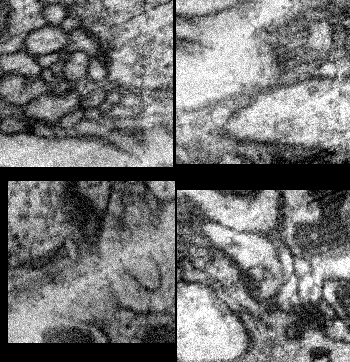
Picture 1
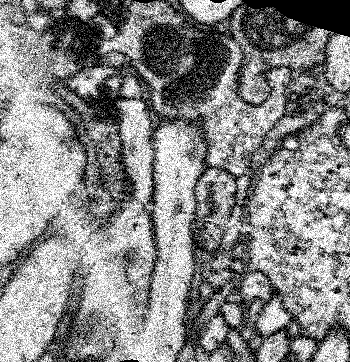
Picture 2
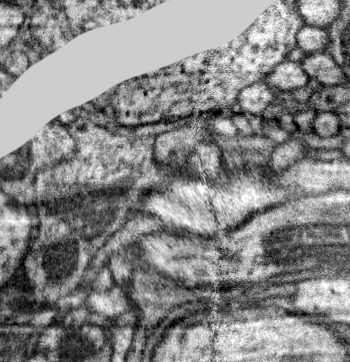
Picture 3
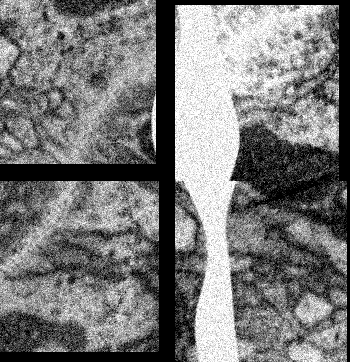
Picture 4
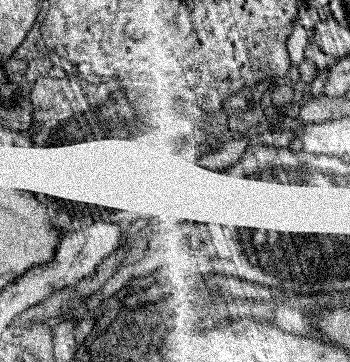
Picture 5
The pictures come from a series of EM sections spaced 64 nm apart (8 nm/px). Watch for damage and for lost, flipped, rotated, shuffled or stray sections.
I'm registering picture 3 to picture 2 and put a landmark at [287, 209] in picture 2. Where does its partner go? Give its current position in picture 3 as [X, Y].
[174, 88]

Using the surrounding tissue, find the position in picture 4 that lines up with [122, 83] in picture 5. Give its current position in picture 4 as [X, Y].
[259, 113]

